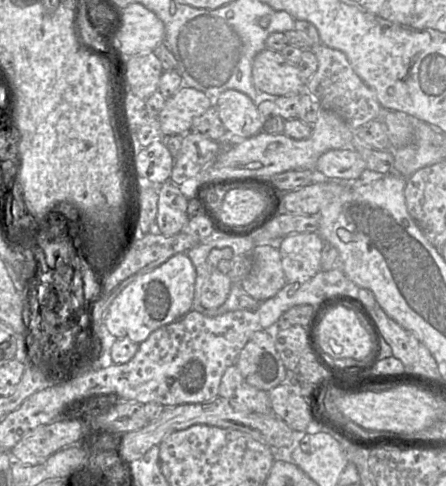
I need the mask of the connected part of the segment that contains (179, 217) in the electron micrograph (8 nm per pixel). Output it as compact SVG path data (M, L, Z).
M170 179L157 185L157 193L155 229L151 232L159 232L164 236L178 234L189 220L187 214L189 200Z

